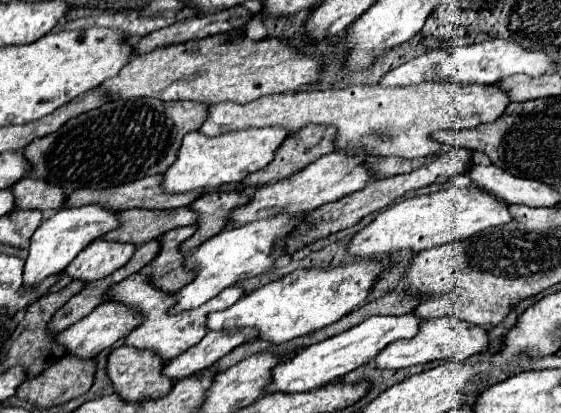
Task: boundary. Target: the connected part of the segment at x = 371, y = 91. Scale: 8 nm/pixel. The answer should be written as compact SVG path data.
M421 82L415 86L347 86L329 90L307 90L293 94L271 94L257 98L249 104L219 102L209 108L209 118L199 128L207 136L223 134L229 130L283 126L291 134L305 124L333 124L337 128L335 148L365 148L379 156L423 158L437 154L441 144L431 138L437 130L465 130L503 116L509 106L509 96L489 84L451 84L451 82Z

